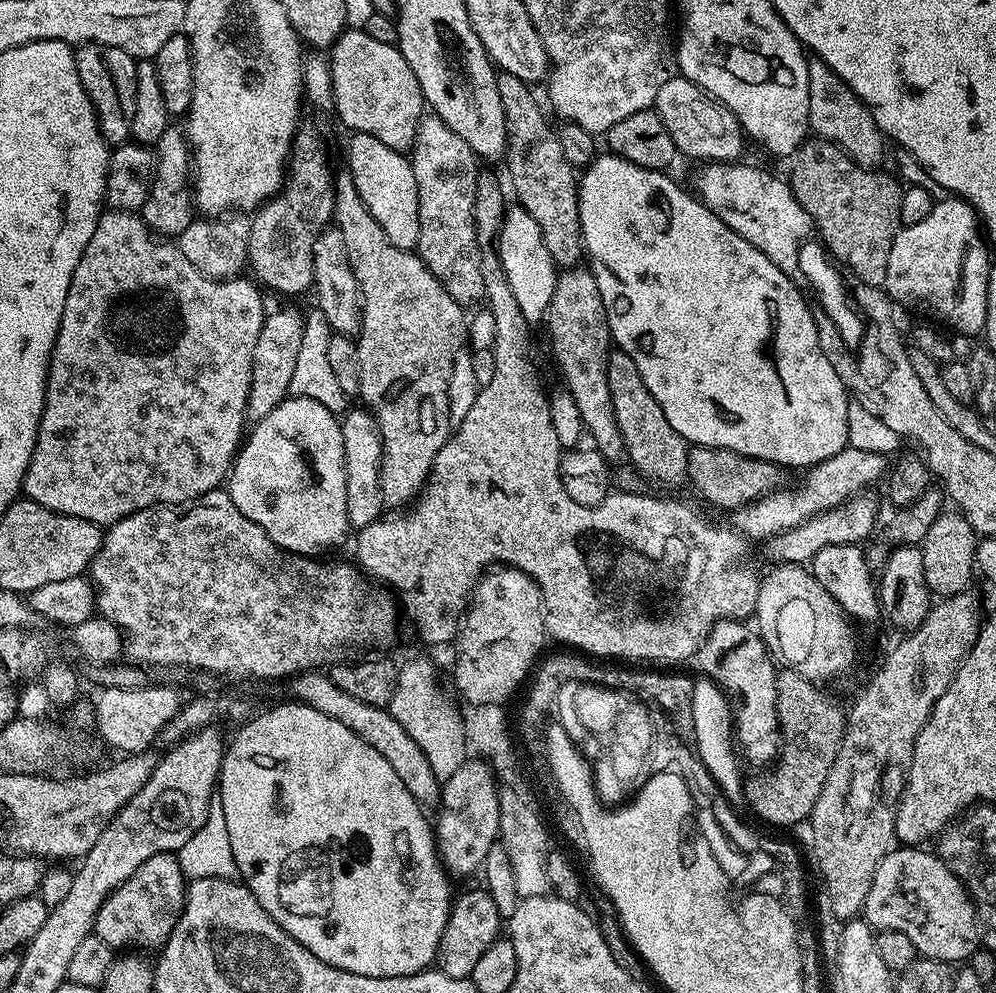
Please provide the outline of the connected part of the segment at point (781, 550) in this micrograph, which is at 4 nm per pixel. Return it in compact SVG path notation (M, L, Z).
M862 494L853 497L846 503L816 515L798 527L786 532L777 532L775 536L769 536L766 541L769 558L777 565L798 564L802 566L809 563L818 550L824 549L828 545L859 545L863 543L862 540L871 534L878 514L875 500L867 496Z

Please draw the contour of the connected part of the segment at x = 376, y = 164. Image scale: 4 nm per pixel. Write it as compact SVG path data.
M355 133L348 144L348 164L346 170L354 178L354 186L358 186L358 194L362 194L362 202L366 202L366 210L374 214L374 222L386 230L386 238L399 248L415 249L418 242L418 182L414 182L412 161L403 152L390 150L386 142L378 142L378 138L370 138L370 134Z

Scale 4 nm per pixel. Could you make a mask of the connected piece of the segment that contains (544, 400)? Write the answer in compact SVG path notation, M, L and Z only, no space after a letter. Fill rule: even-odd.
M481 175L476 182L474 194L474 226L476 227L476 241L480 244L480 265L482 266L482 286L484 287L484 300L487 311L494 314L494 374L490 382L480 385L478 398L474 398L474 406L462 418L460 425L449 435L448 440L438 450L438 458L434 458L434 466L430 470L424 489L416 497L414 503L407 510L396 510L393 516L381 515L380 519L370 522L370 526L359 529L356 540L356 560L359 571L365 577L373 581L381 580L385 589L393 588L395 599L399 607L412 619L416 632L424 644L448 644L451 645L458 635L458 629L464 619L464 613L470 607L472 592L476 583L484 575L486 569L492 565L507 566L522 570L529 578L540 587L540 599L544 613L544 627L547 635L556 640L561 640L561 645L572 650L579 650L584 654L591 654L596 658L608 658L604 656L621 656L621 661L636 662L632 660L688 660L699 653L708 631L720 620L739 620L751 617L755 610L755 600L758 598L758 590L761 577L748 565L749 541L736 531L735 527L724 524L716 525L714 521L699 516L688 504L680 500L658 500L654 496L639 496L636 492L613 491L607 500L601 502L596 508L578 506L570 494L562 486L560 477L560 458L562 447L560 440L562 434L554 430L552 421L552 405L549 397L544 397L540 389L540 376L532 365L532 332L533 329L523 317L522 309L514 292L507 282L506 274L497 256L497 249L493 247L494 241L502 226L506 201L500 184L492 176Z

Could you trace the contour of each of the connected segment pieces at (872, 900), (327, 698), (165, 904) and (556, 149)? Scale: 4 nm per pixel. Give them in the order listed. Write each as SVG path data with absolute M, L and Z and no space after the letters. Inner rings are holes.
M896 846L884 855L874 874L874 882L870 882L870 894L866 894L862 909L863 919L867 920L873 929L889 928L906 934L906 938L914 942L921 957L945 962L967 961L964 959L978 948L976 908L956 873L948 869L935 851L923 852L924 850L920 846Z
M309 670L293 675L287 684L288 692L292 695L289 697L295 703L314 706L314 710L322 710L322 714L326 714L326 718L334 718L334 722L342 722L342 726L346 726L351 732L358 734L358 738L362 738L362 742L374 746L374 750L378 750L378 754L382 754L382 758L386 758L386 762L390 762L390 766L394 766L394 774L398 774L398 778L402 778L402 786L406 786L406 790L410 790L410 794L420 805L439 805L442 782L430 770L422 750L418 750L418 746L410 738L410 734L406 734L406 730L402 730L402 726L387 708L370 706L366 702L361 702L358 698L346 694L346 690L334 686L332 679L320 670Z
M154 854L105 898L96 914L94 934L114 950L123 949L123 944L133 944L136 950L159 949L169 943L176 919L184 910L185 895L186 877L175 855Z
M499 71L496 76L496 89L502 101L505 135L504 163L508 166L508 174L512 188L517 196L517 203L527 210L541 230L544 246L553 258L557 267L567 270L577 267L584 258L583 236L581 234L581 216L578 210L578 180L575 169L567 162L562 152L558 135L551 128L539 102L532 94L533 89L514 74Z

